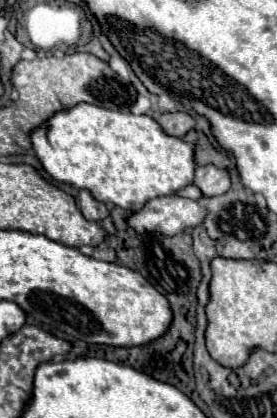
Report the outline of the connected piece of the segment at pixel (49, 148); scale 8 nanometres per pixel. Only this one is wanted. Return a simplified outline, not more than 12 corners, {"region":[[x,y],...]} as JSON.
{"region":[[89,103],[31,133],[55,181],[127,211],[191,185],[195,145]]}

